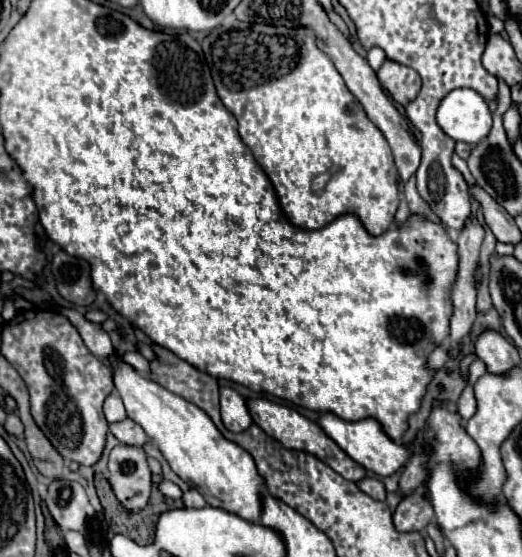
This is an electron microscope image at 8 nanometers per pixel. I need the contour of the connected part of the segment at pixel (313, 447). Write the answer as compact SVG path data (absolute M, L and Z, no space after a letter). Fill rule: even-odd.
M249 399L247 405L249 405L249 411L251 411L253 421L255 421L267 435L275 437L283 447L287 447L287 449L297 449L297 451L309 451L309 453L315 455L319 461L323 461L323 463L329 465L333 471L337 471L343 479L349 479L349 481L355 481L355 483L357 483L357 481L361 481L361 479L365 477L365 469L363 469L359 463L355 463L331 437L327 437L325 431L323 431L317 423L305 419L305 417L299 415L295 409L289 409L289 407L285 407L285 405L279 405L279 403L267 401L267 399Z

